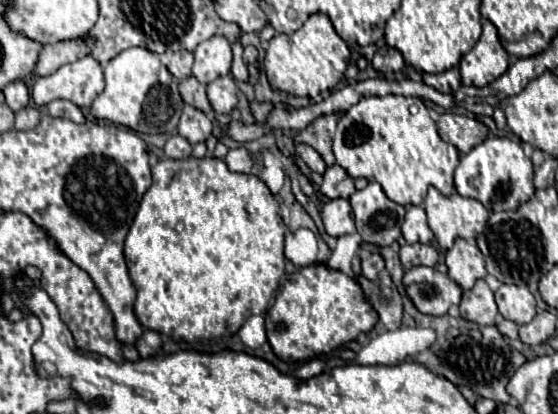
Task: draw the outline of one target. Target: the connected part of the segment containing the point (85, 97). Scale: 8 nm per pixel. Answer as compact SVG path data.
M87 55L75 63L63 65L53 75L37 77L31 95L39 107L45 107L55 99L67 99L81 109L87 109L103 87L103 69L91 55Z

